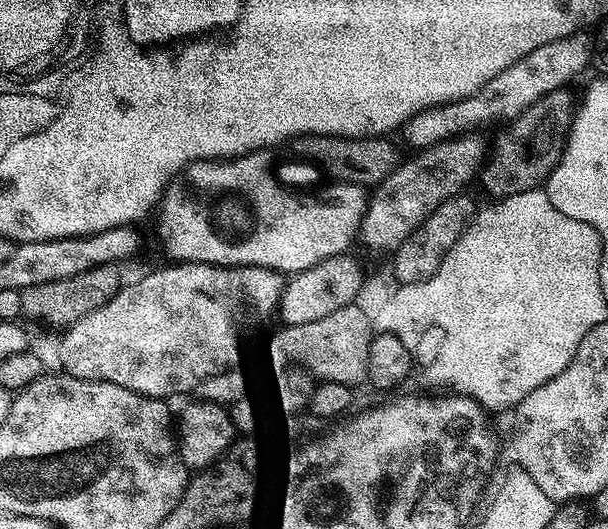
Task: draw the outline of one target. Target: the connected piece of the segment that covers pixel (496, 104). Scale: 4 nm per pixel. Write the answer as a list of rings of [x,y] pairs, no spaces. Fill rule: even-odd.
[[[580,37],[551,40],[551,44],[543,44],[535,48],[535,52],[527,52],[523,60],[515,60],[511,68],[503,68],[499,76],[487,80],[479,92],[466,98],[457,98],[454,102],[445,102],[441,106],[432,106],[420,110],[415,117],[405,123],[403,135],[413,148],[434,146],[447,142],[450,138],[460,138],[477,132],[480,126],[488,122],[497,122],[500,118],[512,120],[522,114],[535,100],[542,98],[547,92],[568,87],[569,81],[581,73],[591,62],[591,50],[580,42]]]

